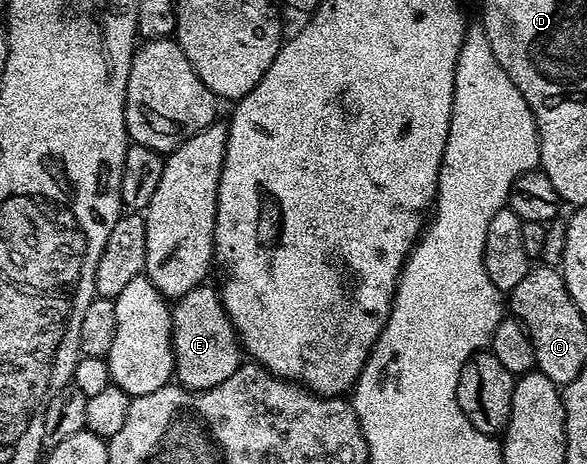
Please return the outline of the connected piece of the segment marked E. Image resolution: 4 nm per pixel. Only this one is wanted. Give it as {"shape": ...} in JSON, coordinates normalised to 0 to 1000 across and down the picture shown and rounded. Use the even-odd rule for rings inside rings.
{"shape":[[[342,612],[295,653],[290,672],[290,726],[296,741],[296,804],[302,830],[329,845],[368,836],[368,828],[382,828],[414,787],[416,756],[405,735],[405,722],[385,668],[378,662],[378,644],[373,627],[365,625],[356,612]]]}

